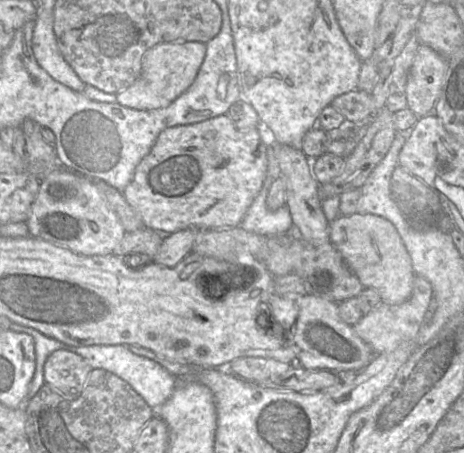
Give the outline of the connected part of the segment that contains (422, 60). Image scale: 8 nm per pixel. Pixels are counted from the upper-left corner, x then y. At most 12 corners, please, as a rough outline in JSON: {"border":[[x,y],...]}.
{"border":[[420,44],[406,84],[408,108],[433,113],[447,60]]}

